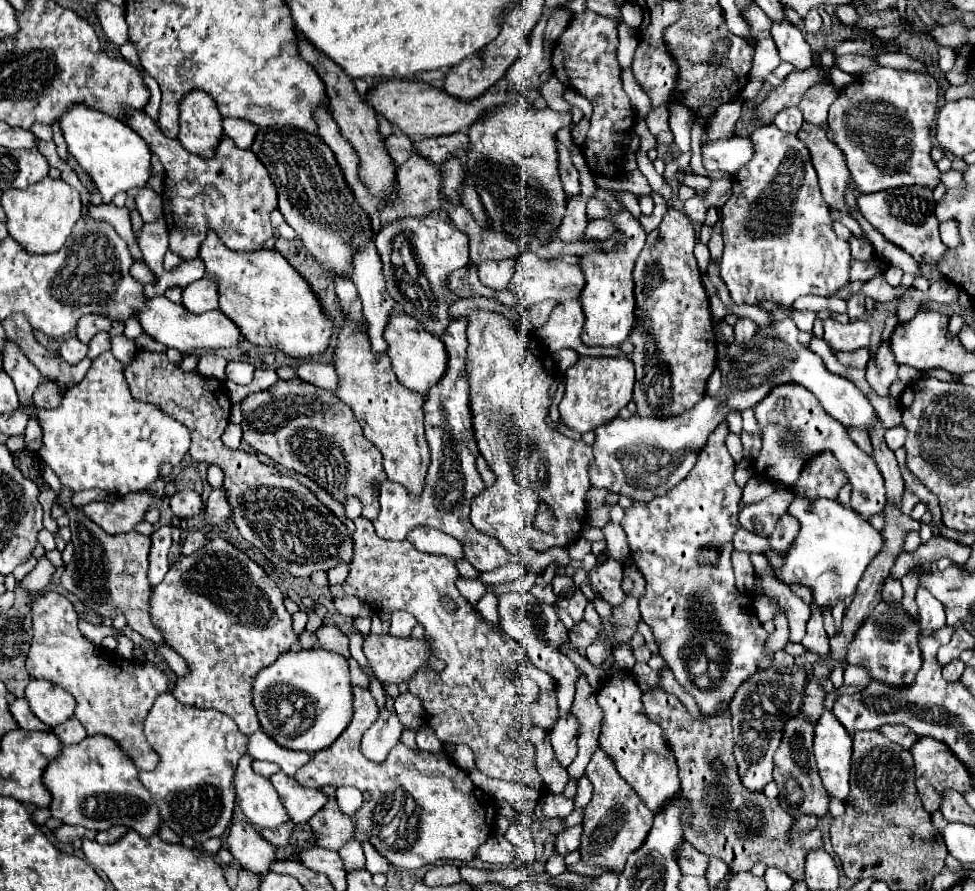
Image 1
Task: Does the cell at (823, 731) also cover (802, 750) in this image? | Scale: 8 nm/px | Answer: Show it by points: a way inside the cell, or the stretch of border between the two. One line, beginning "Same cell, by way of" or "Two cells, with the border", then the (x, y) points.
Two cells, with the border (813, 725), (814, 758), (818, 765), (819, 777), (822, 779), (822, 784), (827, 793), (829, 793), (829, 797)

